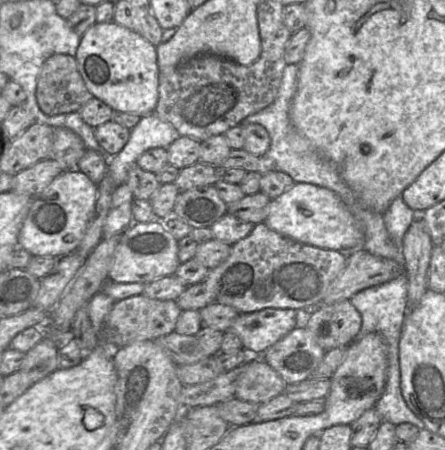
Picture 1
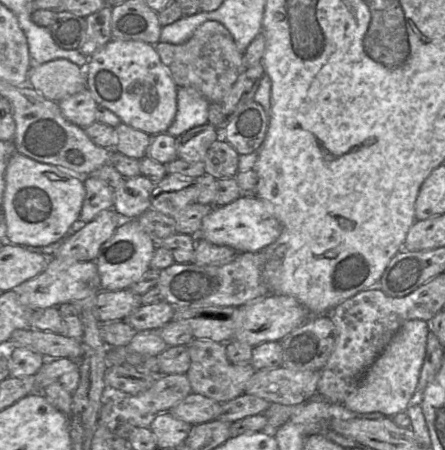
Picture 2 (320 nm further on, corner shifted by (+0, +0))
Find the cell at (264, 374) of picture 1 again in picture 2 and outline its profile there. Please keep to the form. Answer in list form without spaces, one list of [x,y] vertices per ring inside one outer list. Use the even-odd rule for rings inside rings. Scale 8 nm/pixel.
[[[193,339],[188,345],[191,364],[185,373],[191,385],[192,393],[203,395],[219,403],[228,402],[244,394],[248,380],[256,372],[251,363],[233,364],[226,355],[225,343],[210,339]]]

